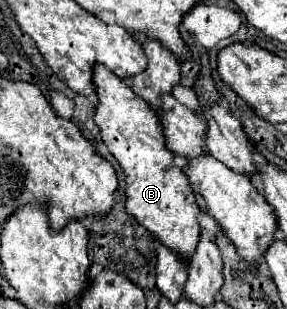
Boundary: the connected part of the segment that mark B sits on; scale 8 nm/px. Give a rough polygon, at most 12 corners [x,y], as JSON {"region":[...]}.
{"region":[[94,67],[94,121],[126,209],[184,261],[200,207],[156,111]]}

